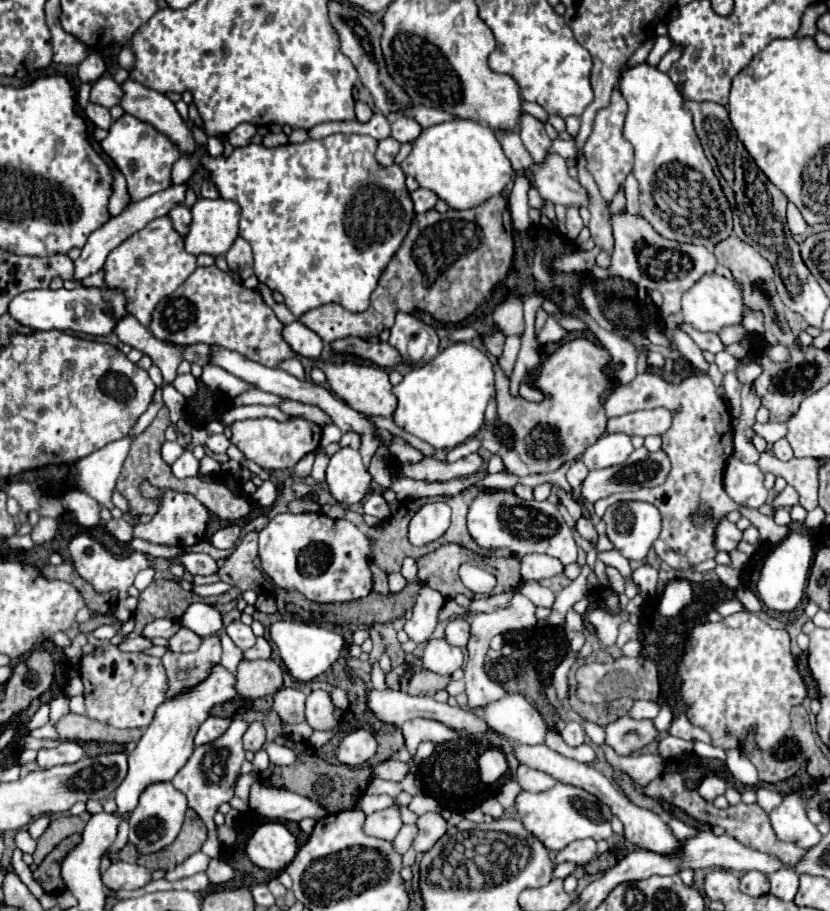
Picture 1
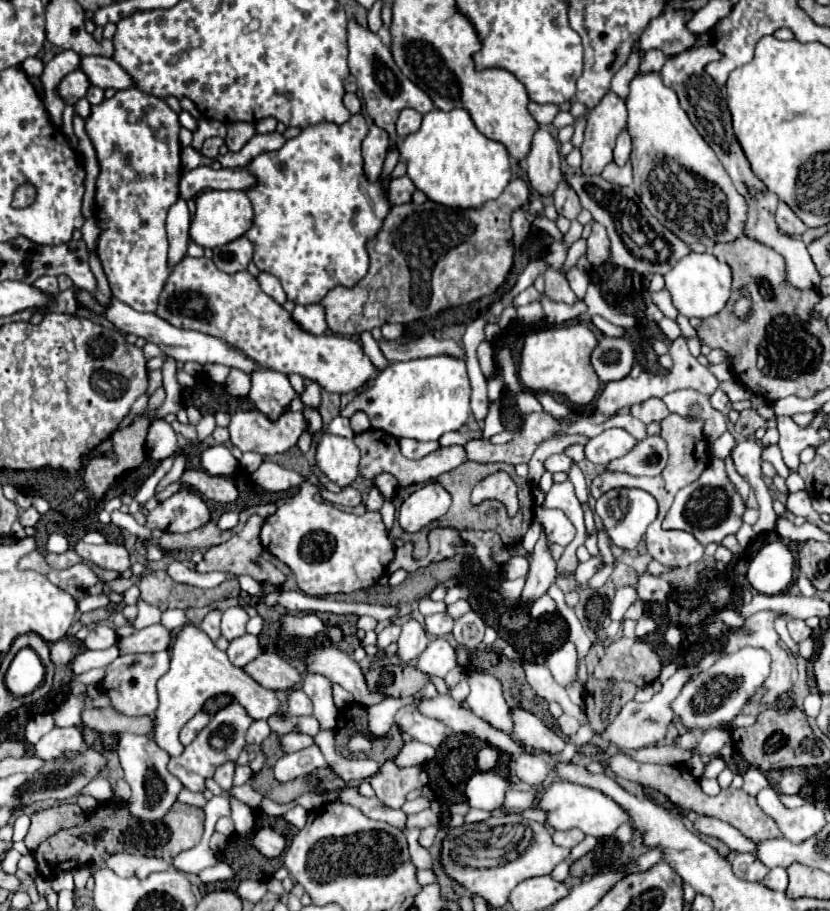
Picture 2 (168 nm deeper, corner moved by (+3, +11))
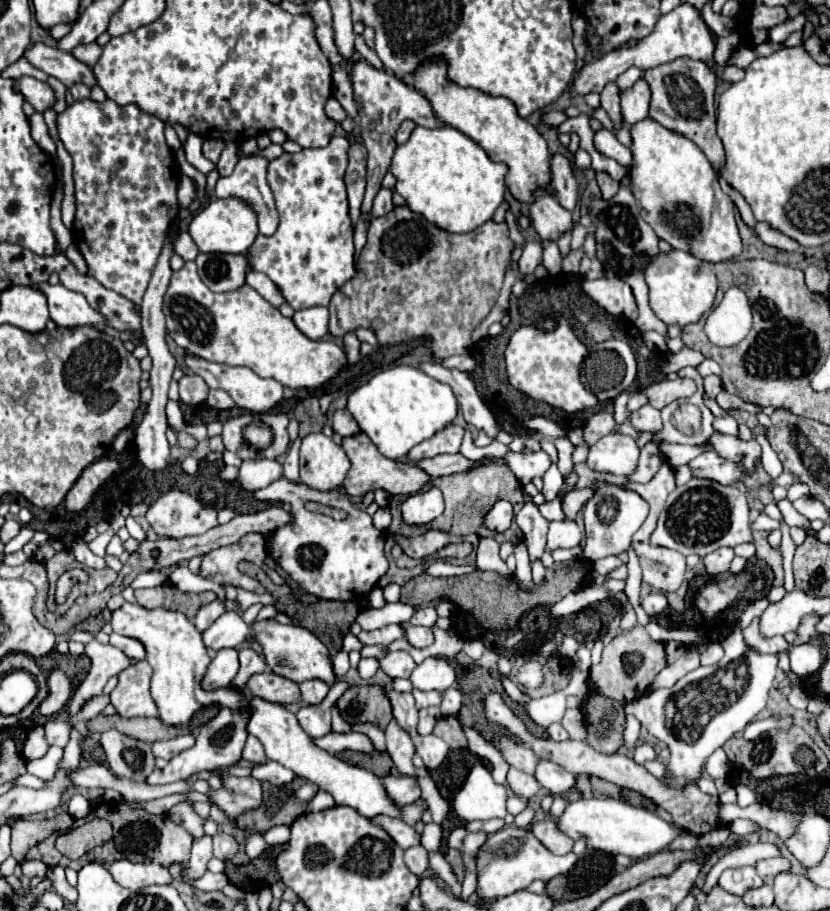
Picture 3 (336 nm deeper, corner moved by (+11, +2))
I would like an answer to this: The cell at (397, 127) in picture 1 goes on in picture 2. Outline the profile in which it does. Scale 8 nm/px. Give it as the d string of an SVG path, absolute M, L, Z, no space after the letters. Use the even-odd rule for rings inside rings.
M404 109L396 121L396 135L398 139L404 139L406 135L414 133L420 129L420 123L422 123L422 115L414 109Z

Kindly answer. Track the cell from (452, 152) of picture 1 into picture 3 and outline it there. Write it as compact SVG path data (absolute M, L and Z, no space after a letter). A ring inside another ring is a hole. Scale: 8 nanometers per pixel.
M444 124L432 130L416 126L410 140L396 148L390 164L390 172L396 176L396 192L406 200L406 206L412 212L422 214L430 224L438 226L440 230L472 232L474 228L488 222L494 216L496 208L504 202L504 192L506 192L504 176L508 172L508 166L504 166L502 162L492 162L472 138Z

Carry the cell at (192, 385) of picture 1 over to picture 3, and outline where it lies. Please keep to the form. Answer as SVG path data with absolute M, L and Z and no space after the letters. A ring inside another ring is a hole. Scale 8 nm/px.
M196 374L182 376L178 380L178 384L180 384L180 400L186 402L186 404L196 406L196 404L200 404L200 402L204 402L208 398L206 382Z

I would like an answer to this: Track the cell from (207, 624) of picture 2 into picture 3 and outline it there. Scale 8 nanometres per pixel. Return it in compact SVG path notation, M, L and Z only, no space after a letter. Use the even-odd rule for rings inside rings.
M214 600L214 602L210 602L210 604L206 604L206 606L202 606L200 608L200 612L198 612L198 616L194 618L194 626L200 630L200 632L204 632L220 614L224 614L226 612L226 602L224 600Z

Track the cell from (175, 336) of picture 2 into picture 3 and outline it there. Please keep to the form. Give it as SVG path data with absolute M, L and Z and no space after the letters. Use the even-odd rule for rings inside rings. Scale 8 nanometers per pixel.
M32 284L34 290L40 290L46 300L48 300L48 308L52 314L52 320L58 326L98 326L104 322L104 318L100 318L100 314L96 314L96 310L92 310L86 302L86 298L82 294L76 294L68 288L64 288L62 284Z

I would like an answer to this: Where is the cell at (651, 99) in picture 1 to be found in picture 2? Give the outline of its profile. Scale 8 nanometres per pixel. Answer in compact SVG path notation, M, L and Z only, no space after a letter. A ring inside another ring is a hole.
M638 73L630 81L626 107L632 137L632 189L646 209L688 245L702 241L712 249L716 243L744 235L744 197L736 193L714 151L680 107L676 91L662 83L660 73Z

